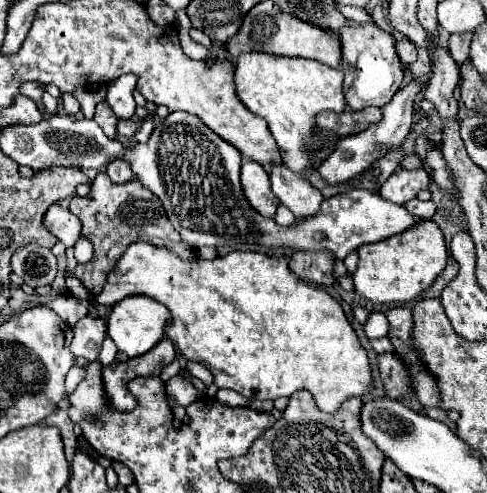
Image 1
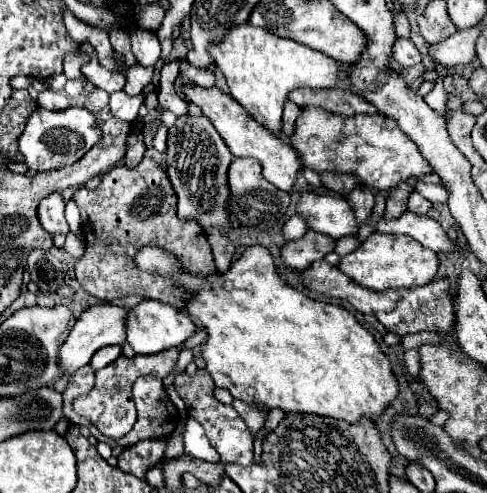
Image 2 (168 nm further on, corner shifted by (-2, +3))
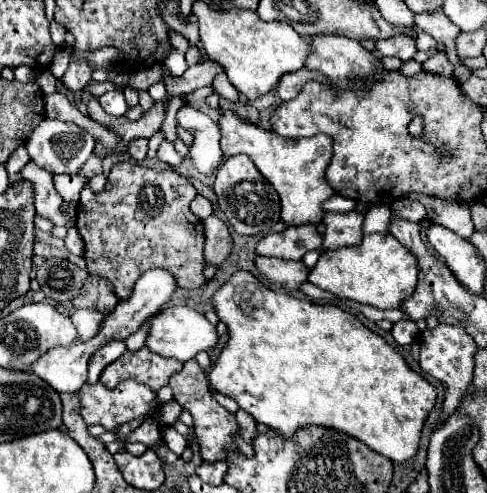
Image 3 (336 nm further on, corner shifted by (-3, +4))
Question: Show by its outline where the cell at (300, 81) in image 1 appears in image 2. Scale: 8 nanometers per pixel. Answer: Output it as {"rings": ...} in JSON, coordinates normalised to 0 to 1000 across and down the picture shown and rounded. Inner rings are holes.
{"rings":[[[511,49],[478,57],[458,85],[450,93],[433,93],[429,105],[462,150],[474,195],[556,268],[577,268],[581,215],[606,178],[667,183],[696,170],[696,134],[684,118]]]}

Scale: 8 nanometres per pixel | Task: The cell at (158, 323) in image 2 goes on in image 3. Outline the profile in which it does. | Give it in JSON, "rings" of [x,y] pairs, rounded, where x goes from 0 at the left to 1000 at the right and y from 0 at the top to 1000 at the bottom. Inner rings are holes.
{"rings":[[[341,623],[312,643],[312,667],[300,700],[333,724],[353,724],[370,736],[382,736],[386,728],[398,728],[411,712],[439,708],[448,700],[448,675],[444,663],[407,631],[394,631],[386,623]]]}

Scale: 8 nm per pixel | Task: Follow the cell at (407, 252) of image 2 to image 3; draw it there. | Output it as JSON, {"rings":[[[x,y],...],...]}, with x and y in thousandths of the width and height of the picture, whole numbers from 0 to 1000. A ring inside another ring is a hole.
{"rings":[[[772,473],[752,477],[739,501],[661,509],[649,542],[632,554],[632,570],[698,606],[719,606],[776,627],[813,627],[850,594],[858,574],[858,542],[854,521],[805,477]]]}

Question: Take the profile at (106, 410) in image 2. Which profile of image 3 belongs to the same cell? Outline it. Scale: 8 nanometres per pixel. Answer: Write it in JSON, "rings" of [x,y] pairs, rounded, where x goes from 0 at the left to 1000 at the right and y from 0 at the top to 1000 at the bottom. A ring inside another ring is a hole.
{"rings":[[[296,700],[292,708],[259,712],[251,724],[230,732],[209,753],[205,777],[214,777],[222,789],[234,789],[259,769],[279,769],[320,795],[345,781],[345,769],[366,753],[374,753],[374,736],[361,736],[361,728],[337,728]]]}

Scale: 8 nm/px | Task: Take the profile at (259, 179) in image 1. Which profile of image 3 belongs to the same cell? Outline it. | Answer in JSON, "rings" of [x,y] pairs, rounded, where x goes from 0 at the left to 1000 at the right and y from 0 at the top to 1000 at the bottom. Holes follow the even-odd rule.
{"rings":[[[501,310],[468,318],[444,351],[439,387],[448,400],[448,420],[460,428],[476,465],[493,477],[542,477],[575,448],[575,404],[546,359],[526,343],[517,323]]]}

